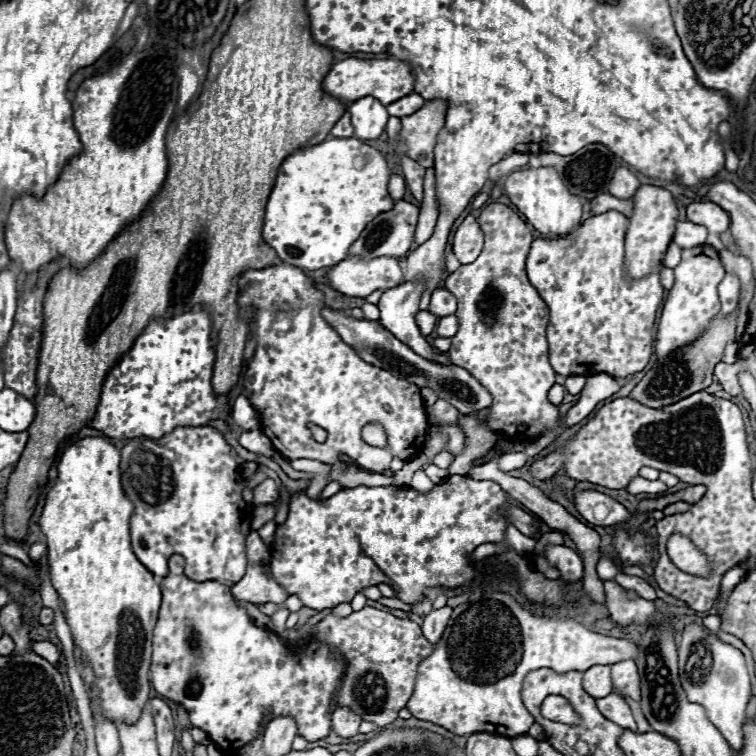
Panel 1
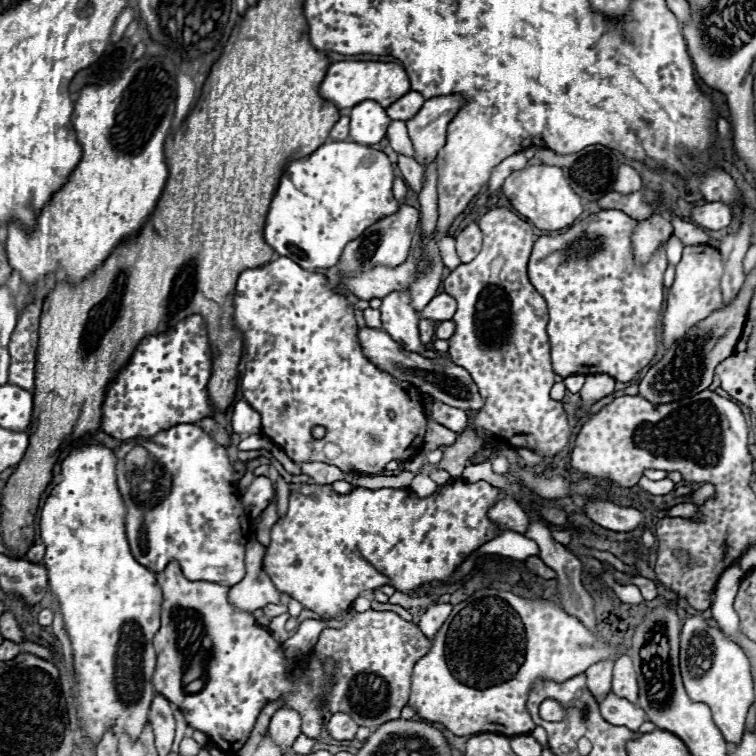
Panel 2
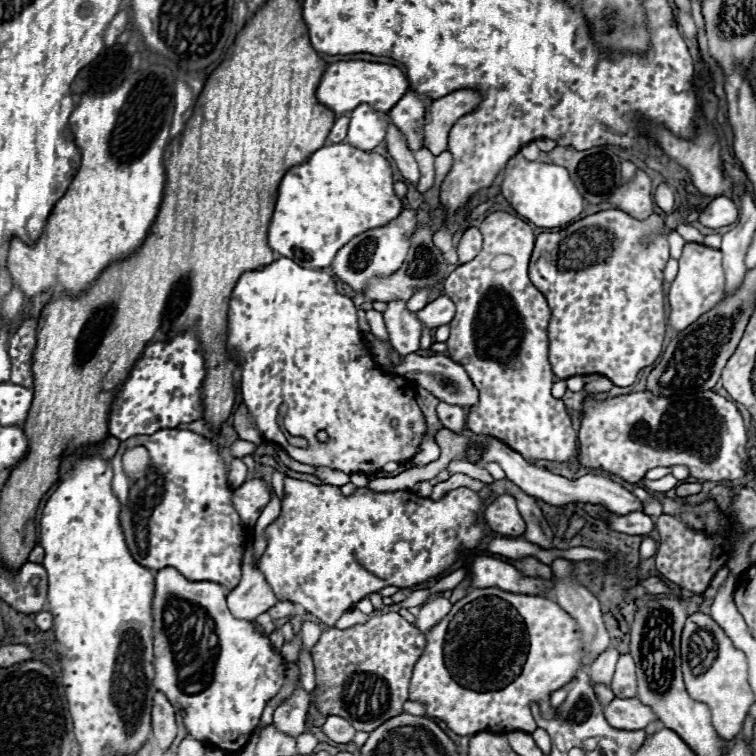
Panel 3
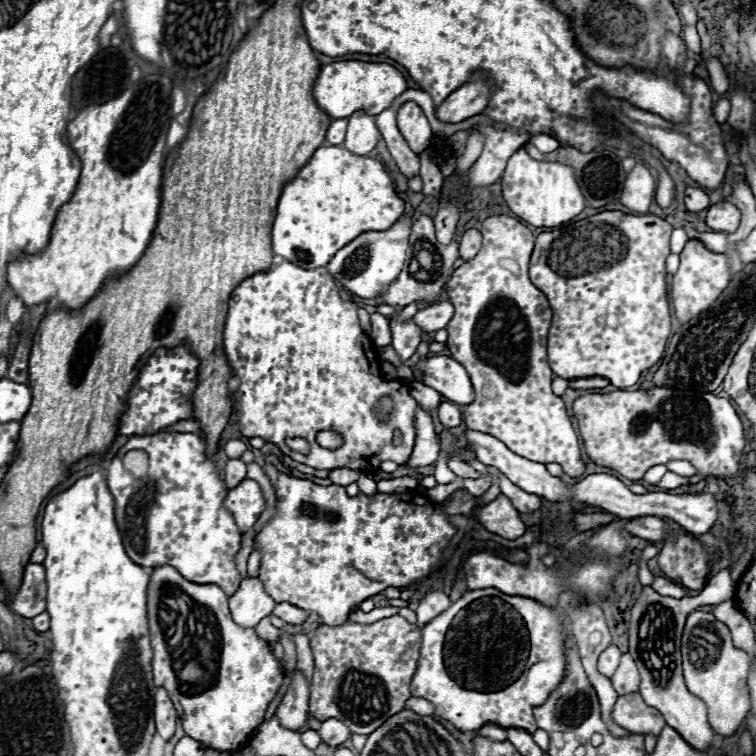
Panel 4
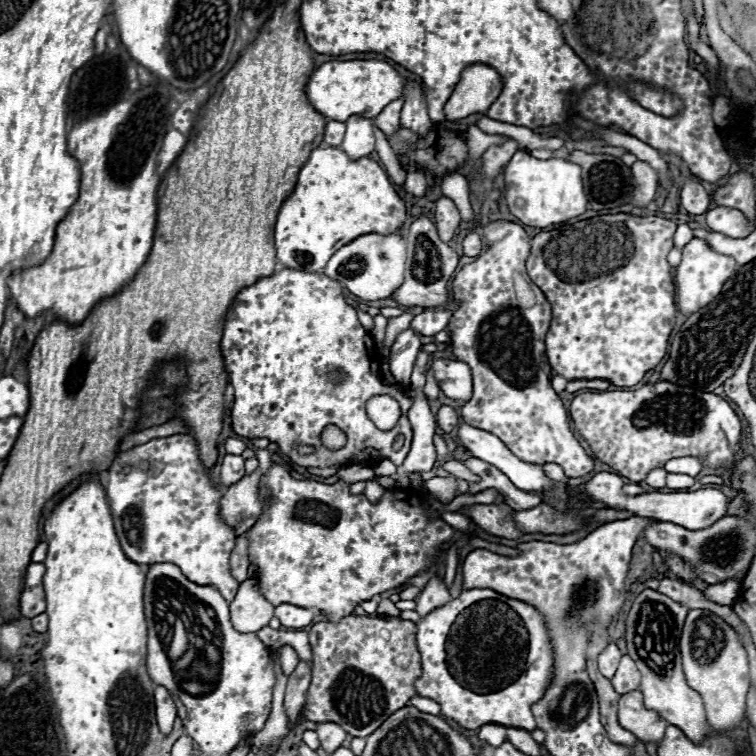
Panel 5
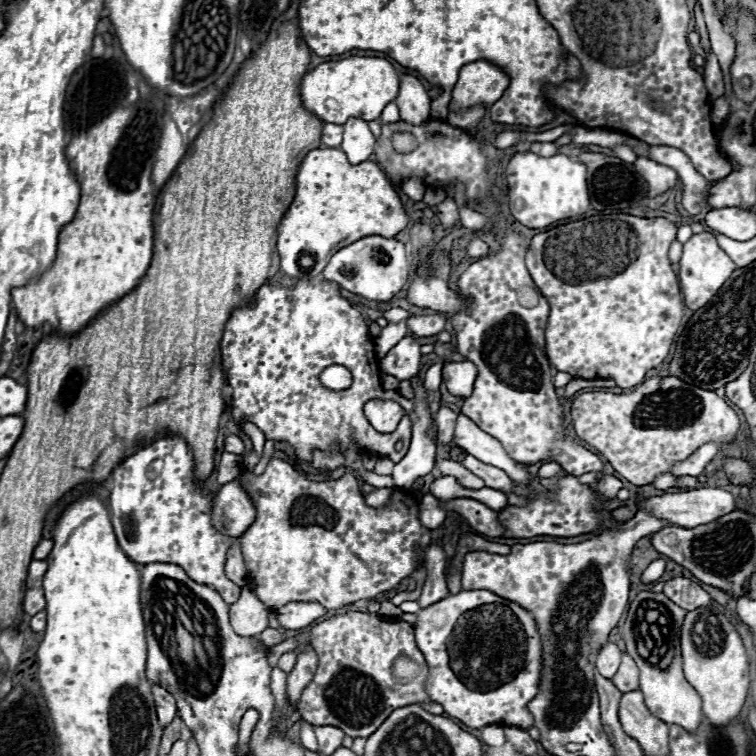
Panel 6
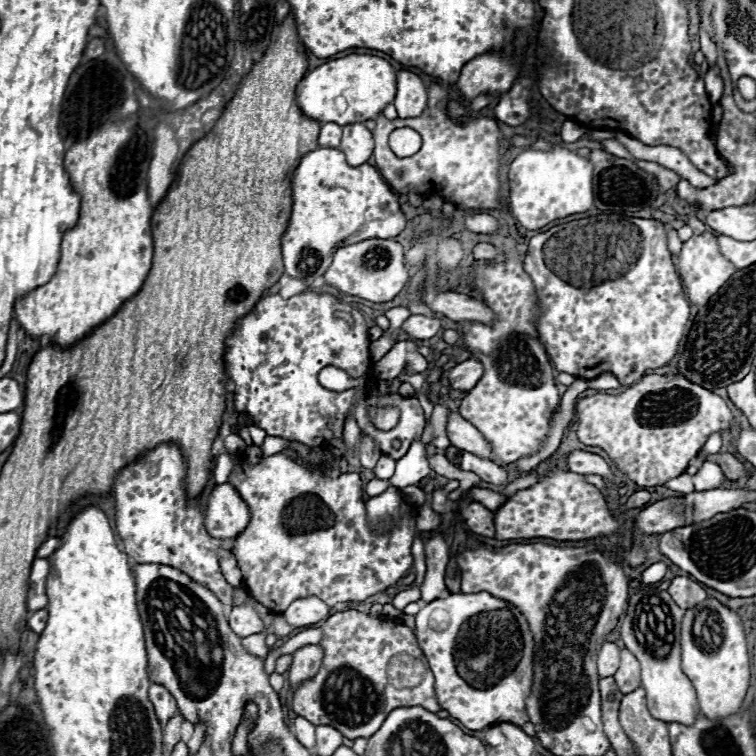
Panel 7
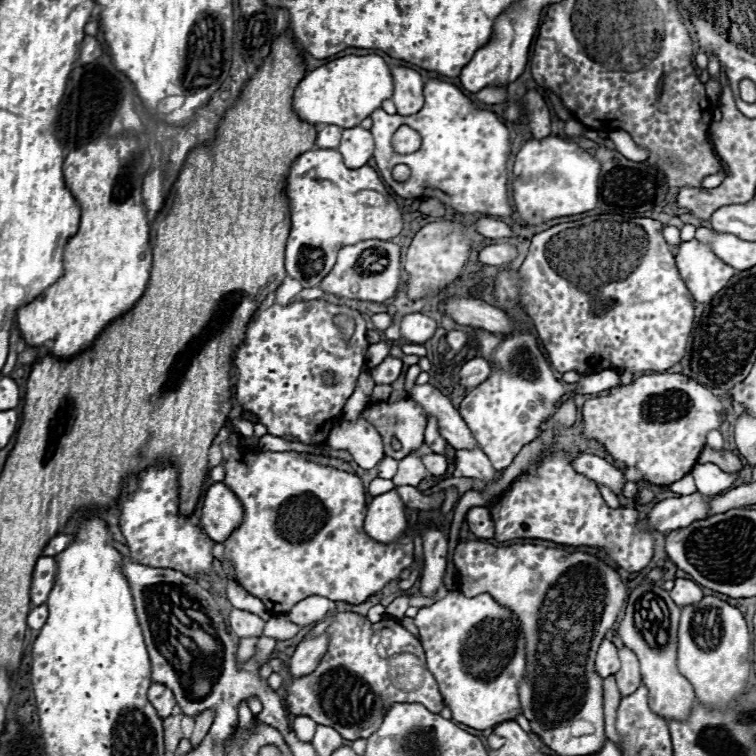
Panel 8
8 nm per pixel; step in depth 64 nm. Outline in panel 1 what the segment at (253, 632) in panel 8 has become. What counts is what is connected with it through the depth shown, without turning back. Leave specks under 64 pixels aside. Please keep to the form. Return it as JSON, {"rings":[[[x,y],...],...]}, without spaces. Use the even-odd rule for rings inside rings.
{"rings":[[[252,530],[246,538],[246,554],[248,554],[248,570],[244,578],[232,586],[232,596],[238,602],[248,604],[268,604],[268,602],[282,604],[288,598],[288,594],[270,576],[266,566],[270,550],[264,546],[256,530]]]}

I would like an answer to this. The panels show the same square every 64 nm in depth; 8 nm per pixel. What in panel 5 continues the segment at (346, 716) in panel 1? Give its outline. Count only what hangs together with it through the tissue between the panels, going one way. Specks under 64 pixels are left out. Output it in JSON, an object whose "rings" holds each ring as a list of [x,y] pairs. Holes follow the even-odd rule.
{"rings":[[[334,722],[318,724],[316,734],[318,734],[318,738],[320,738],[320,746],[322,746],[328,754],[332,754],[336,748],[340,748],[342,742],[344,742],[344,738],[346,738],[346,732],[344,732],[338,724],[334,724]]]}

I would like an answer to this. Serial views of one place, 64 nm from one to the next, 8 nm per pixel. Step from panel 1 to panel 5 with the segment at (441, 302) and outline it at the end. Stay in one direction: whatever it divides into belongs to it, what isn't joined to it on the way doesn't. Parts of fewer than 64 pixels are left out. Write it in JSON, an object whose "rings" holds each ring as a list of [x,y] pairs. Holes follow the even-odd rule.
{"rings":[[[434,308],[430,312],[422,312],[422,314],[414,316],[410,326],[412,326],[412,330],[416,330],[422,336],[434,336],[448,326],[450,316],[452,316],[452,312],[448,308]]]}

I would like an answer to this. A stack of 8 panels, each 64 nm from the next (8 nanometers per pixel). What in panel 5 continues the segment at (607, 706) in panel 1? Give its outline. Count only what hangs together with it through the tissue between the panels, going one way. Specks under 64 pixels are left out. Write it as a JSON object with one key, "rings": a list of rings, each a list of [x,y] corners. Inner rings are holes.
{"rings":[[[638,690],[622,694],[618,702],[618,722],[624,730],[632,732],[642,744],[660,744],[668,726],[668,722],[662,720],[656,712],[644,708],[642,692]]]}

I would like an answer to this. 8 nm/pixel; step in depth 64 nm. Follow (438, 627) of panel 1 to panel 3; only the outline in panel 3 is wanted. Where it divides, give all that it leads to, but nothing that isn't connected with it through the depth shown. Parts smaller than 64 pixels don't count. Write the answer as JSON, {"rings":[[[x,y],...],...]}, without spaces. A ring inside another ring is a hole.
{"rings":[[[436,594],[436,596],[430,596],[424,604],[422,604],[422,608],[420,608],[420,614],[418,614],[418,618],[416,618],[416,626],[422,630],[422,632],[428,632],[436,622],[440,622],[448,612],[450,612],[450,602],[444,598],[444,596],[440,596],[440,594]]]}

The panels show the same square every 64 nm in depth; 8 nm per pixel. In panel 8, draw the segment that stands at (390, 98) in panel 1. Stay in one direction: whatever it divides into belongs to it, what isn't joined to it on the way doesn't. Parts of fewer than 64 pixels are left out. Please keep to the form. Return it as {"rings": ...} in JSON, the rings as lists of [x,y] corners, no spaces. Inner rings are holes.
{"rings":[[[344,56],[304,76],[294,92],[294,112],[302,122],[314,126],[336,124],[340,128],[354,128],[392,96],[392,88],[390,68],[380,56]]]}

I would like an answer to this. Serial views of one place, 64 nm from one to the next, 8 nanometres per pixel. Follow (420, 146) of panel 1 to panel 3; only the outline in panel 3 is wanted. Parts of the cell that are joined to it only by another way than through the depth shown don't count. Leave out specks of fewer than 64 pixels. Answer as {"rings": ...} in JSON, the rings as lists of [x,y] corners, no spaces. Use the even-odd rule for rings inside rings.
{"rings":[[[462,88],[440,100],[434,100],[430,106],[430,114],[424,118],[424,148],[428,148],[434,156],[446,150],[446,138],[462,116],[474,112],[480,104],[482,96],[478,90]]]}

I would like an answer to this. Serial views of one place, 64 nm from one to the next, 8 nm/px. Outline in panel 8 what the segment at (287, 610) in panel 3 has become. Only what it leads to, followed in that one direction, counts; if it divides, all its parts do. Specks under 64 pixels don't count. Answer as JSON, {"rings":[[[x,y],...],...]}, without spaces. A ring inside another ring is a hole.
{"rings":[[[310,596],[310,598],[304,598],[300,600],[290,612],[288,612],[288,618],[294,622],[294,624],[310,624],[314,620],[322,620],[322,616],[328,612],[328,610],[335,609],[335,602],[328,600],[328,598],[322,598],[322,596]]]}

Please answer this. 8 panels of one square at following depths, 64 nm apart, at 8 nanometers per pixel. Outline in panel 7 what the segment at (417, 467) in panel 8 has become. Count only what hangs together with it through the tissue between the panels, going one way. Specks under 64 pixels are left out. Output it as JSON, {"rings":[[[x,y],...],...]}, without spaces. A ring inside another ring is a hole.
{"rings":[[[416,440],[416,442],[412,442],[406,456],[396,462],[396,472],[390,478],[390,482],[396,488],[406,488],[406,486],[418,484],[428,474],[430,474],[430,466],[428,466],[426,448],[420,440]]]}

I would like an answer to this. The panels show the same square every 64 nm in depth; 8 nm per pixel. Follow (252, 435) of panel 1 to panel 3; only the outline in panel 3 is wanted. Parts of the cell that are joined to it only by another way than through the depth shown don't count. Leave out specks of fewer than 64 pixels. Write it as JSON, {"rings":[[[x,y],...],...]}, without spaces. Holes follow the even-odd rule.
{"rings":[[[238,440],[236,444],[232,444],[232,446],[230,446],[230,452],[232,452],[232,456],[234,456],[234,458],[248,456],[248,454],[252,454],[254,450],[256,450],[256,444],[246,442],[246,440]]]}

